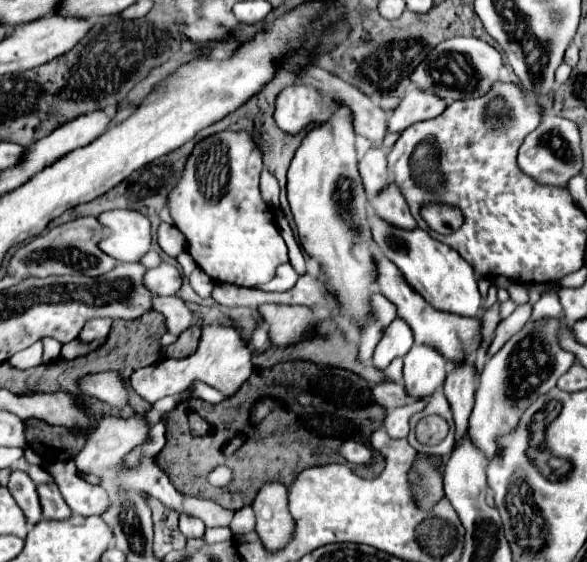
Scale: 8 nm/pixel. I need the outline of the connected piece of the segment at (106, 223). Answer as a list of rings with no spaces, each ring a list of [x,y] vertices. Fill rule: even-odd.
[[[115,209],[105,211],[97,217],[103,227],[109,229],[109,235],[99,241],[99,249],[107,255],[111,255],[117,261],[139,261],[149,249],[151,249],[151,233],[149,233],[149,219],[145,215],[139,215],[139,211],[129,209]]]

